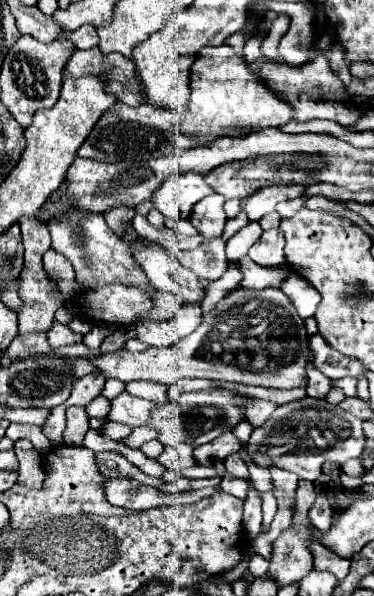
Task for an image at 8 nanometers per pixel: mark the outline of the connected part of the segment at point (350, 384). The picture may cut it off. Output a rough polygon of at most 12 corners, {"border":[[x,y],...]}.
{"border":[[342,377],[332,381],[332,387],[340,387],[346,397],[356,395],[356,379]]}

